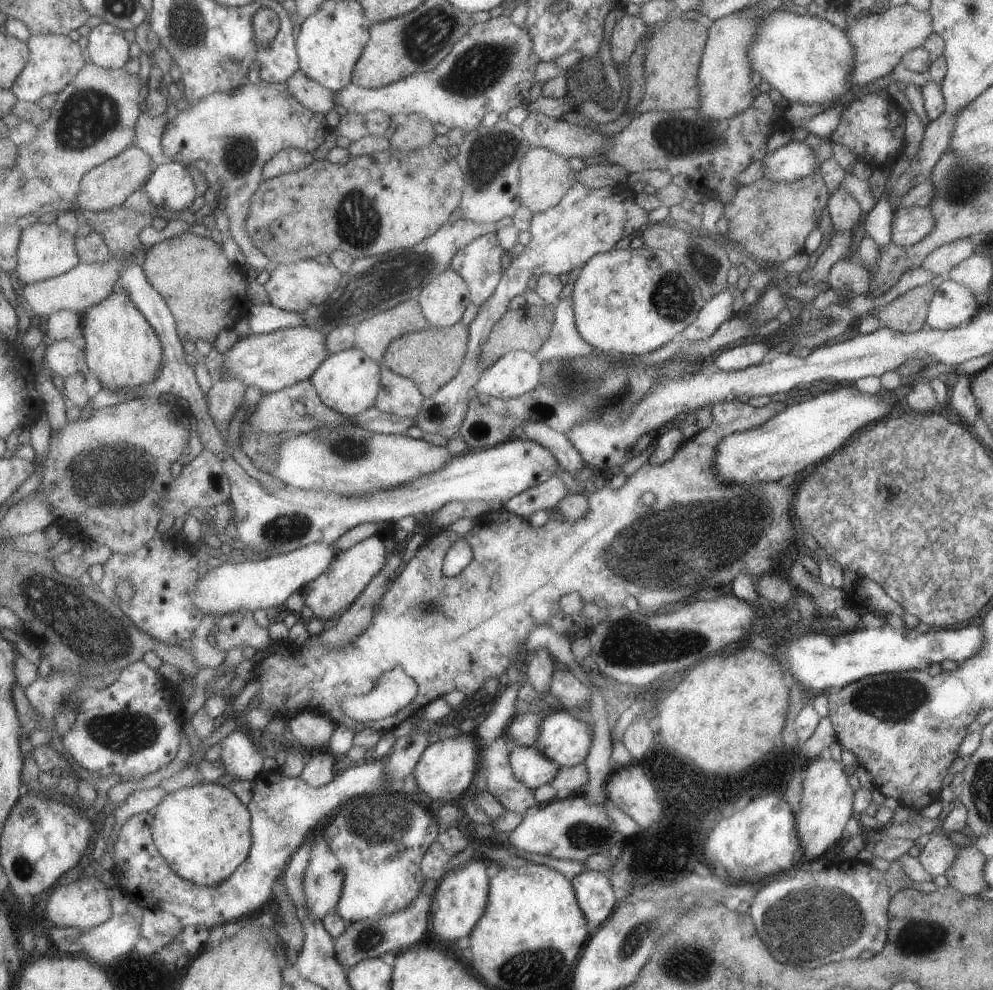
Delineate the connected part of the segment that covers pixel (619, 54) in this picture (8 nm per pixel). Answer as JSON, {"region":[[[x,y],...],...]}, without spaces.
{"region":[[[624,14],[615,23],[609,41],[610,54],[615,67],[625,64],[635,44],[644,36],[645,26],[644,20],[639,15]]]}

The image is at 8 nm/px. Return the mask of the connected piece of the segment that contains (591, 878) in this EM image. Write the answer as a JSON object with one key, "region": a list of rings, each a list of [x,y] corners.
{"region":[[[583,870],[572,881],[576,888],[578,904],[593,934],[597,927],[610,916],[615,906],[609,874]]]}

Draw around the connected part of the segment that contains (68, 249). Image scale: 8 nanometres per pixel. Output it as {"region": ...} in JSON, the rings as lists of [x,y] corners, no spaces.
{"region":[[[38,222],[28,226],[22,232],[18,248],[18,268],[16,269],[21,285],[38,283],[47,279],[64,275],[82,262],[76,245],[76,236],[56,223]]]}

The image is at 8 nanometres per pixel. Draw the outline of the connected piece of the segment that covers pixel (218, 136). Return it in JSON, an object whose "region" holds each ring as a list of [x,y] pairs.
{"region":[[[261,79],[259,84],[245,83],[236,91],[219,91],[207,99],[193,101],[186,111],[178,110],[162,136],[163,156],[168,162],[177,161],[184,165],[190,163],[206,176],[209,187],[217,191],[221,201],[219,207],[229,217],[229,230],[234,242],[240,247],[248,264],[260,273],[270,270],[273,263],[268,255],[257,248],[246,227],[246,220],[252,205],[252,196],[265,181],[264,166],[268,160],[285,149],[315,152],[319,146],[323,146],[332,130],[326,114],[307,108],[288,89],[287,83],[268,83]]]}

